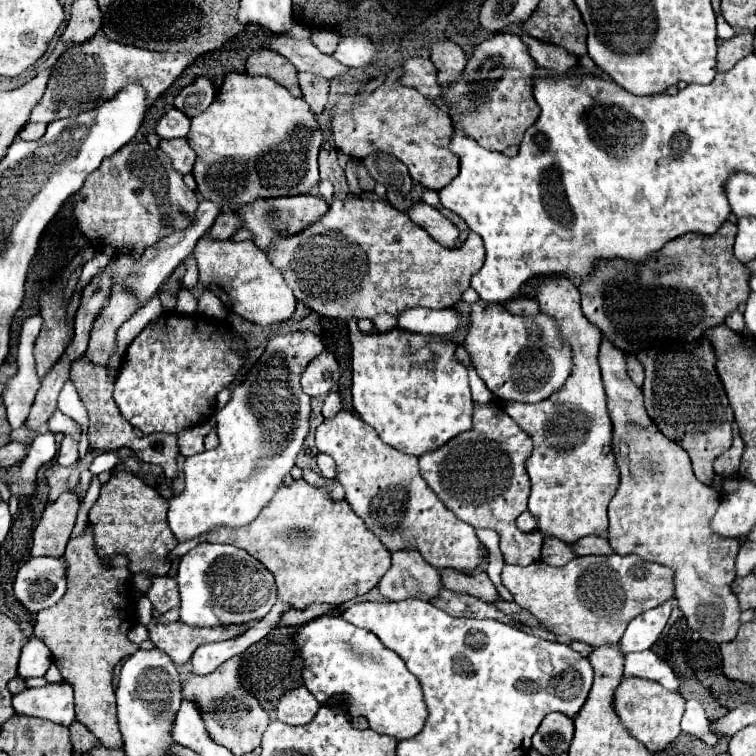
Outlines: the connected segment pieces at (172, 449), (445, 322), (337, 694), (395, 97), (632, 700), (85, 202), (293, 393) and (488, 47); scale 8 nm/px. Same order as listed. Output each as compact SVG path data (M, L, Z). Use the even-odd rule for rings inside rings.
M150 433L144 437L136 437L132 441L132 447L136 457L140 457L144 463L156 463L162 467L166 479L176 479L176 457L178 457L178 437L172 433Z
M414 307L404 311L398 317L398 325L402 329L414 331L414 333L432 333L432 335L450 335L458 331L460 327L460 311L456 309L426 309L426 307Z
M340 615L318 617L306 625L298 627L298 631L292 635L292 641L300 647L300 653L304 659L304 673L302 673L304 687L316 697L316 701L320 701L320 705L330 707L330 709L340 709L350 717L362 715L368 719L370 729L374 729L376 733L382 733L382 735L390 735L396 741L412 739L422 731L422 727L428 719L428 709L424 703L422 687L394 651L384 647L372 631L354 627ZM306 625L314 625L314 627L310 631L306 631Z
M396 81L392 87L382 85L362 101L356 99L358 95L354 95L352 101L340 101L338 107L332 111L332 135L336 149L340 153L354 159L364 159L374 151L396 155L408 167L412 179L432 191L440 191L458 175L458 167L460 167L458 157L452 155L452 151L448 151L448 135L452 135L452 121L446 113L436 109L434 101L426 99L412 87L404 87L400 81Z
M622 679L616 689L614 707L626 729L646 745L648 751L662 751L668 743L672 743L680 735L680 719L684 713L684 697L664 689L660 683L650 679Z
M128 143L120 151L116 151L112 159L104 159L100 171L94 171L86 179L84 187L74 195L74 215L78 219L82 233L88 239L92 239L96 251L102 251L110 257L142 255L146 247L188 227L194 219L196 209L196 193L184 185L182 175L172 169L170 159L164 157L160 149L152 149L148 143Z
M294 331L288 335L276 335L268 341L266 351L258 363L250 369L246 381L232 389L232 401L216 411L216 425L220 445L214 451L204 451L200 455L188 457L184 463L186 487L180 495L170 501L168 523L178 541L194 539L214 527L242 527L252 523L262 507L268 505L268 499L276 493L276 487L284 483L284 477L296 465L296 455L304 445L308 435L308 417L310 417L310 397L300 389L300 375L306 365L326 347L318 335L312 331Z
M496 33L474 49L464 75L452 87L442 89L442 97L452 101L460 111L454 121L468 137L476 139L484 149L504 151L510 145L520 145L526 129L540 115L540 107L532 95L534 69L536 61L530 57L528 45L520 35Z

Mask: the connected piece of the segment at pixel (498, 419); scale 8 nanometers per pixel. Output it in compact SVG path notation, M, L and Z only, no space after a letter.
M496 401L488 407L474 405L474 427L472 431L466 431L464 435L458 435L458 439L448 441L438 451L430 451L428 455L420 457L420 475L424 481L432 487L432 491L438 495L444 505L454 511L458 519L472 525L474 529L492 529L500 535L500 551L504 555L504 563L510 565L532 565L540 561L540 547L542 537L540 535L528 535L522 533L516 527L516 517L526 511L528 507L528 495L530 495L530 479L524 467L526 457L532 453L532 439L520 427L508 417L504 411L504 403Z

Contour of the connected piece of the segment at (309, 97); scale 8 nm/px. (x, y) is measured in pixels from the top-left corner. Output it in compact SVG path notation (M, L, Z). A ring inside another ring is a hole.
M298 73L298 83L302 89L302 97L310 105L312 113L320 115L326 107L326 101L328 101L330 81L322 79L318 75L312 75L312 73Z

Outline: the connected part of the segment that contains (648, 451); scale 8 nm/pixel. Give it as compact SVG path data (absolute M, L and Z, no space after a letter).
M602 337L600 343L600 369L602 369L602 381L604 389L608 395L608 411L610 419L614 423L614 453L616 461L620 467L620 487L610 501L608 507L608 517L610 517L610 527L608 527L608 541L614 553L618 555L628 555L636 553L646 561L654 561L666 567L672 567L676 571L676 601L678 607L682 609L690 629L698 631L704 641L710 643L728 643L736 639L738 627L740 627L740 605L738 597L732 591L732 581L736 579L734 571L734 561L740 551L740 541L732 537L722 537L712 531L710 521L712 515L716 513L722 495L714 491L712 487L700 483L692 471L688 453L666 439L658 427L648 419L646 409L644 409L644 399L640 387L632 383L632 379L626 373L626 361L624 353L616 349L606 337Z

